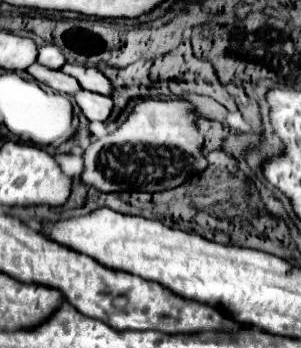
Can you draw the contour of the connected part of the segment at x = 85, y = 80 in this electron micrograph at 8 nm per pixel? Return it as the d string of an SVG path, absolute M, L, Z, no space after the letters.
M64 64L62 72L72 74L84 90L98 92L98 94L110 94L112 84L110 80L98 70L98 68L86 68L86 66L76 66L76 64Z

